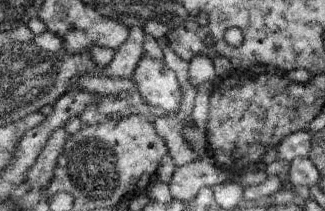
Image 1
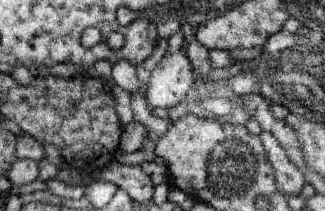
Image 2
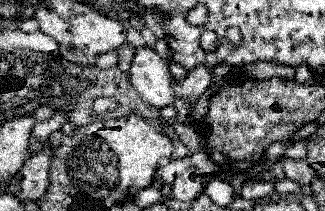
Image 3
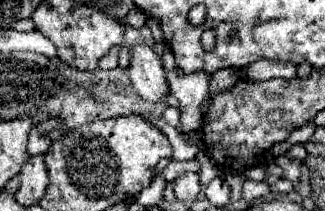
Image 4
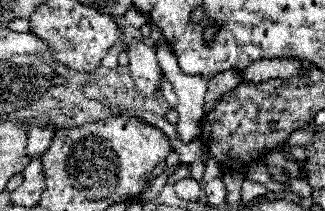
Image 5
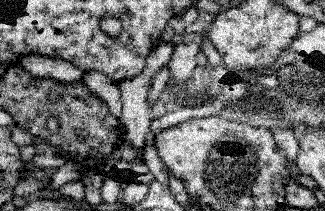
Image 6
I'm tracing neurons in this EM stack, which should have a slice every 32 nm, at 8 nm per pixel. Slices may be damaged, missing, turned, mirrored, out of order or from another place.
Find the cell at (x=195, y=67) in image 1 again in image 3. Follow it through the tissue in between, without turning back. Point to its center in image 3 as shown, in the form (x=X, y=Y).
(x=196, y=82)

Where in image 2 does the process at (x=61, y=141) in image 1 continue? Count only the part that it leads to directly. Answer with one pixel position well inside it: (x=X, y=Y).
(x=289, y=181)

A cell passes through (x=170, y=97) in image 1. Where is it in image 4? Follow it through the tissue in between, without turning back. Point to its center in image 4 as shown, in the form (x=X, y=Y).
(x=147, y=71)

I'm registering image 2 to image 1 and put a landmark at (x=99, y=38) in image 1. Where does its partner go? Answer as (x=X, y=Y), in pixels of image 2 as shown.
(x=225, y=38)

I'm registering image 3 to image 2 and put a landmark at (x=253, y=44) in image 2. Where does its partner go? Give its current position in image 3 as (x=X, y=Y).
(x=71, y=44)

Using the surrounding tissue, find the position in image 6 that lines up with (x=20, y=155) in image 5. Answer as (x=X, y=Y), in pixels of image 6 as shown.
(x=304, y=155)

